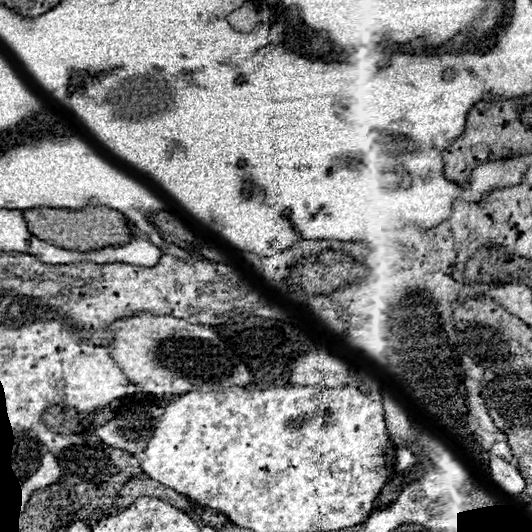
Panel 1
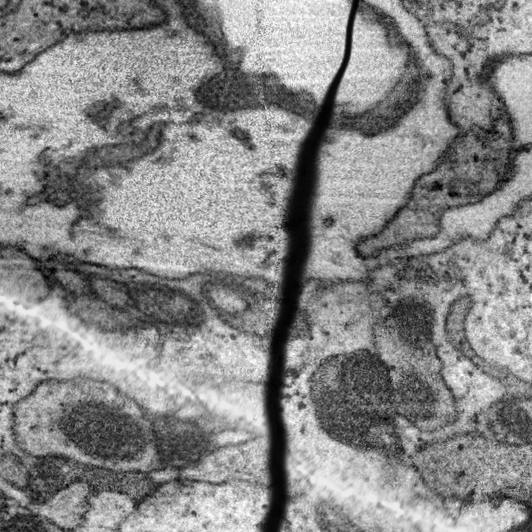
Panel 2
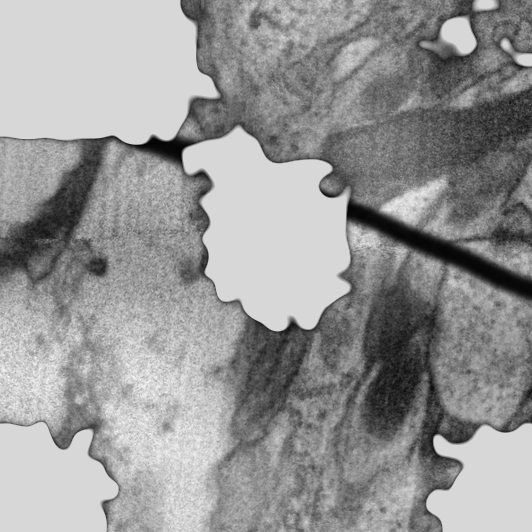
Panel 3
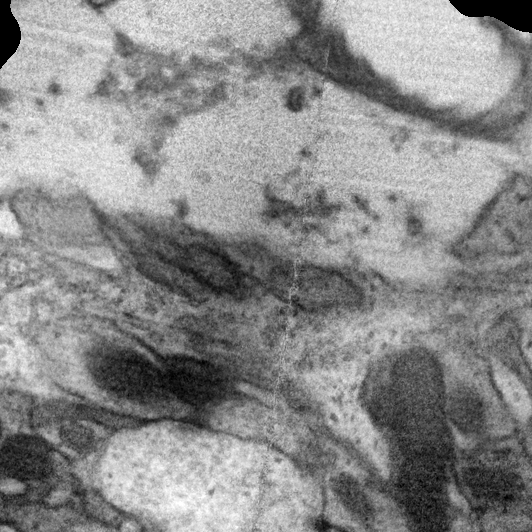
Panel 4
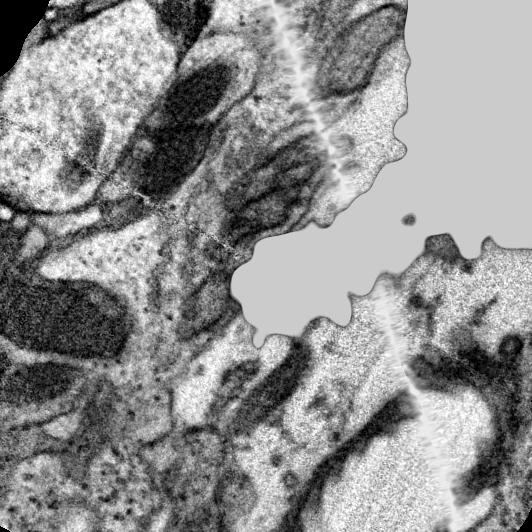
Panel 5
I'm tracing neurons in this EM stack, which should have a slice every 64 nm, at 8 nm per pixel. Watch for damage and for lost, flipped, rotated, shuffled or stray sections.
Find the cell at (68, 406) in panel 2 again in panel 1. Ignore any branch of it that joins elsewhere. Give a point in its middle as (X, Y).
(170, 356)

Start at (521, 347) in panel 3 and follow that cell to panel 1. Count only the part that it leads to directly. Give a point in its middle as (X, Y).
(288, 464)

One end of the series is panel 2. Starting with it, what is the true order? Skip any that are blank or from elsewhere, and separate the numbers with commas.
2, 4, 3, 1, 5

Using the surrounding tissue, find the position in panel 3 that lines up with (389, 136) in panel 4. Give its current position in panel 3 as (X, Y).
(128, 157)

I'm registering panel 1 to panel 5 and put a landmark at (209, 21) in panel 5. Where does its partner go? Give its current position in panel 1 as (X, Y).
(130, 393)

